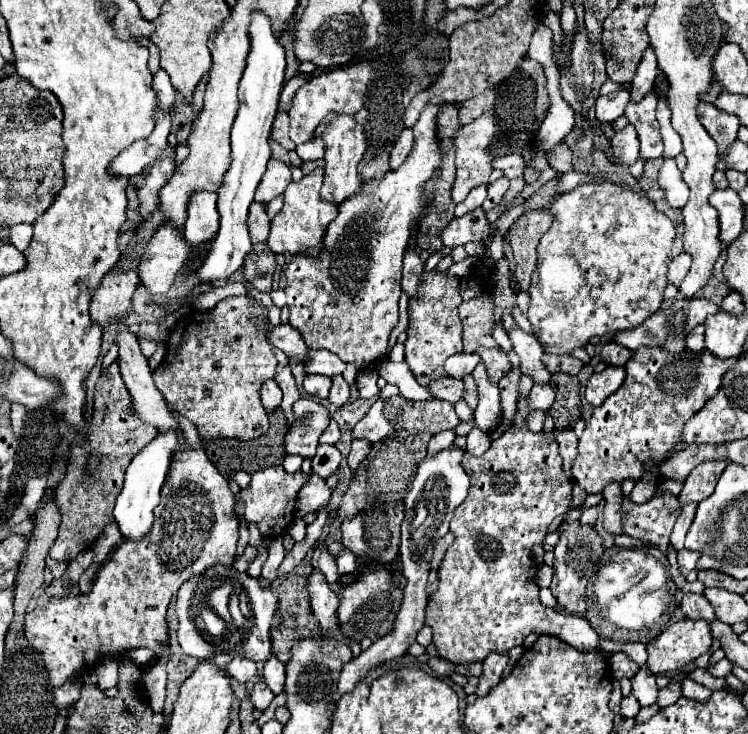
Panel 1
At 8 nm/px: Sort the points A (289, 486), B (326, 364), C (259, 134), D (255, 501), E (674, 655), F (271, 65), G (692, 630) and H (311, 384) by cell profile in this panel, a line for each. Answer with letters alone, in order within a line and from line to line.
A D
B
C F
E G
H

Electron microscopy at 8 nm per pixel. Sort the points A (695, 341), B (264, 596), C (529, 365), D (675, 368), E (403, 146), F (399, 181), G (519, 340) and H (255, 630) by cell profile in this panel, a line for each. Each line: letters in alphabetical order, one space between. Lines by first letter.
A
B H
C G
D
E
F

